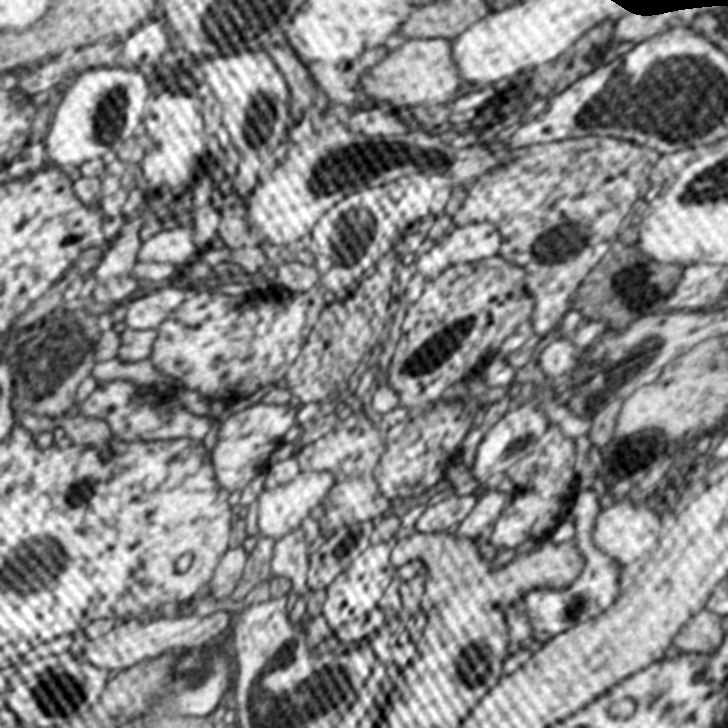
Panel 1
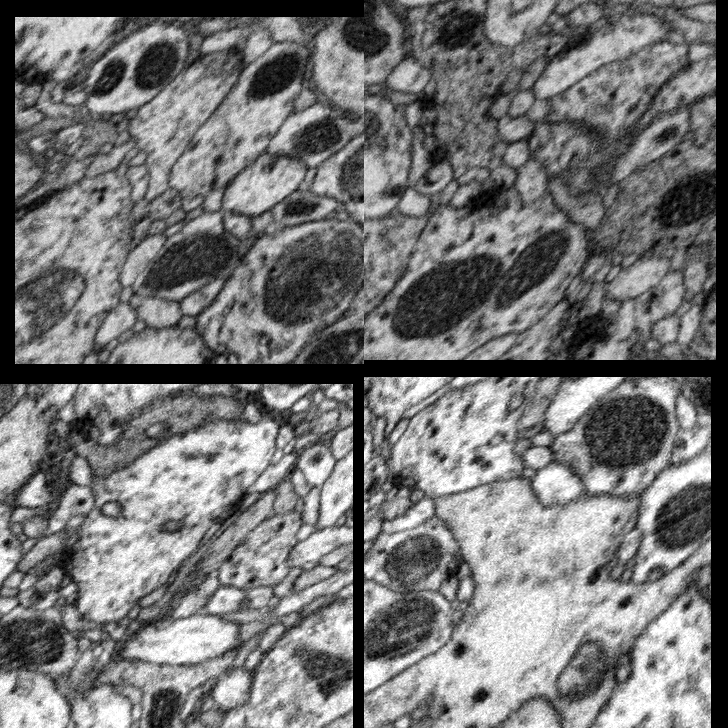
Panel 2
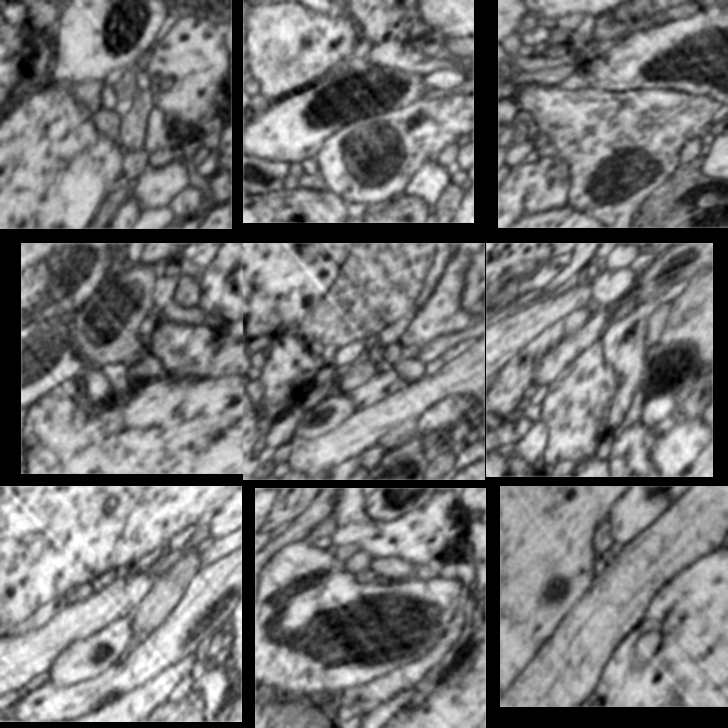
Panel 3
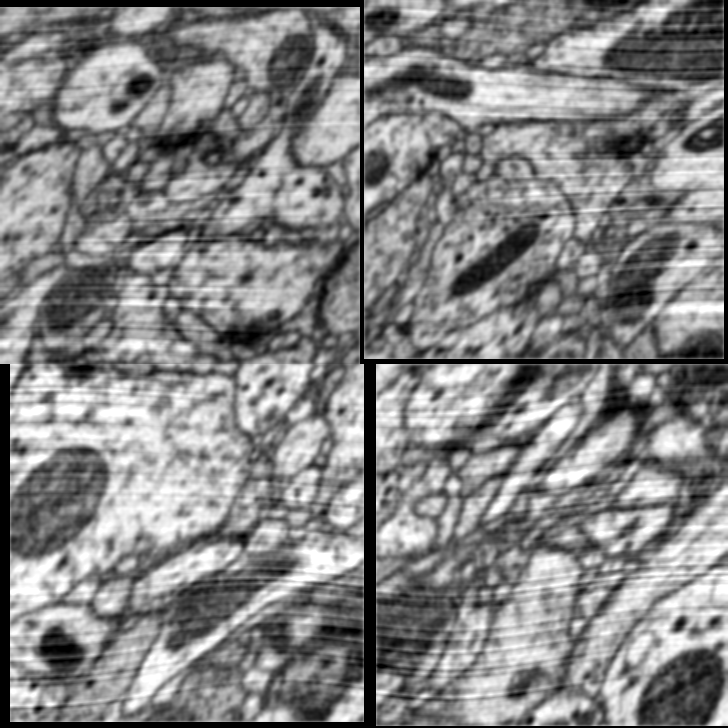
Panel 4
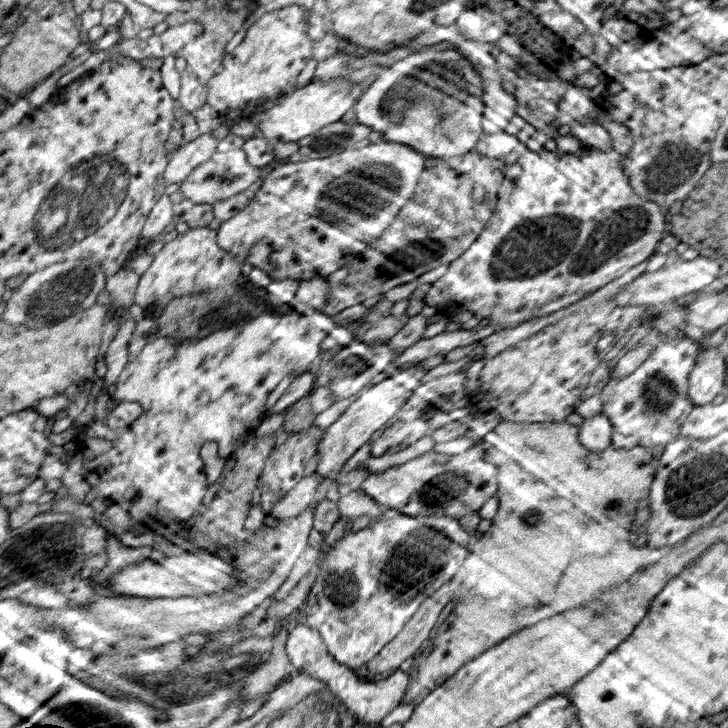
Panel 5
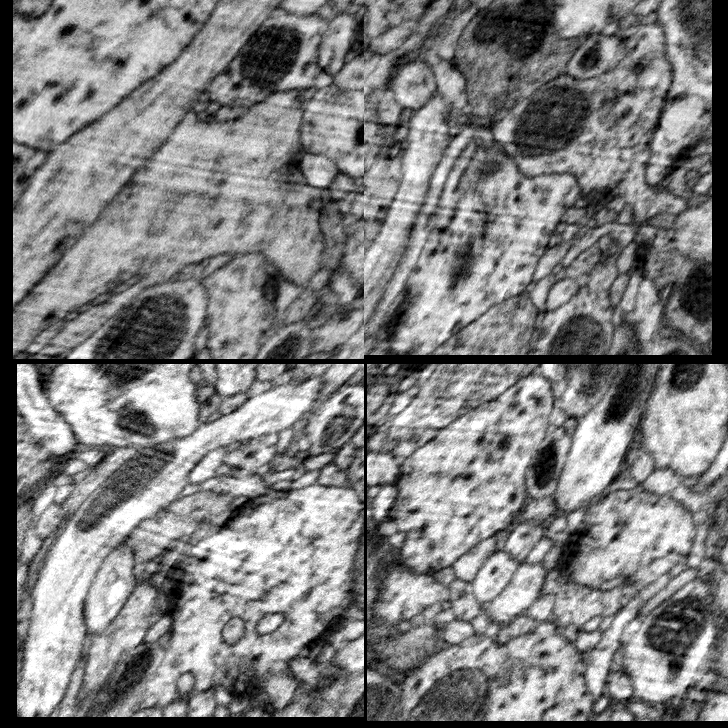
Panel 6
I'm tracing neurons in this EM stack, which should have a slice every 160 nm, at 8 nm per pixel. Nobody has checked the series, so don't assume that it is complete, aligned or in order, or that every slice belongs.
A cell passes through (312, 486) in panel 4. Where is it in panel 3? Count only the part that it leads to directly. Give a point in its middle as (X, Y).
(436, 531)

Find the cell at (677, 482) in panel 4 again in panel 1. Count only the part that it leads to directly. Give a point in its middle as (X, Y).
(454, 661)

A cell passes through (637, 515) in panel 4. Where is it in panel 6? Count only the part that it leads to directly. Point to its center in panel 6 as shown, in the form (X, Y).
(284, 52)

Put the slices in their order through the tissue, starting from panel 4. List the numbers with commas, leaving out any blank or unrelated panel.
4, 1, 3, 6, 5, 2

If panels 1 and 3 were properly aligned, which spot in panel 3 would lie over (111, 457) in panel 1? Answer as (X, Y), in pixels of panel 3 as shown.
(164, 394)

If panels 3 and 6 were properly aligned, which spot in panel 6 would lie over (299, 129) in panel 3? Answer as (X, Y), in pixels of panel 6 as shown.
(601, 428)

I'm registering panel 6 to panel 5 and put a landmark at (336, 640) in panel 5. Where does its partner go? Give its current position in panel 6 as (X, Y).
(69, 407)

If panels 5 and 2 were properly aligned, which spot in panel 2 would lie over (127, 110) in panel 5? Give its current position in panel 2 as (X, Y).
(82, 219)

